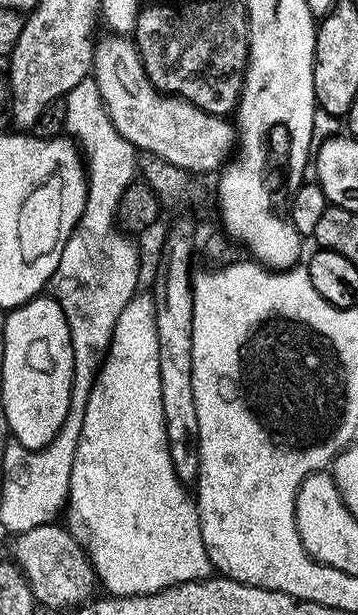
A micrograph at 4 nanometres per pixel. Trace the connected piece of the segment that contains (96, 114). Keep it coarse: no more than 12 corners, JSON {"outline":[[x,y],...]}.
{"outline":[[92,76],[66,103],[88,187],[122,199],[138,150],[114,127]]}

